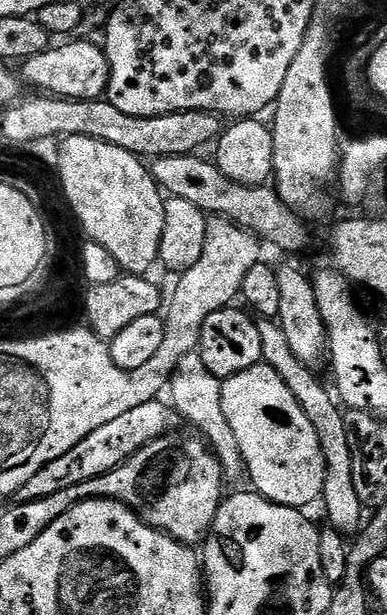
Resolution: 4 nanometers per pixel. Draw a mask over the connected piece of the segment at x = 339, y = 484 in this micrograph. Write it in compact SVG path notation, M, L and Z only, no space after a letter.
M261 319L257 321L257 326L263 343L261 355L264 364L270 365L279 375L279 379L283 379L283 383L287 383L291 395L295 395L295 399L303 407L307 419L311 419L311 427L315 427L315 431L319 435L319 443L325 456L325 483L320 500L325 501L325 513L329 516L328 524L338 531L360 530L363 525L363 519L361 521L363 506L359 491L355 491L355 471L351 471L351 443L347 443L345 415L338 398L331 392L330 386L328 384L325 386L313 374L316 372L310 366L300 362L295 352L291 351L284 331L276 320Z

